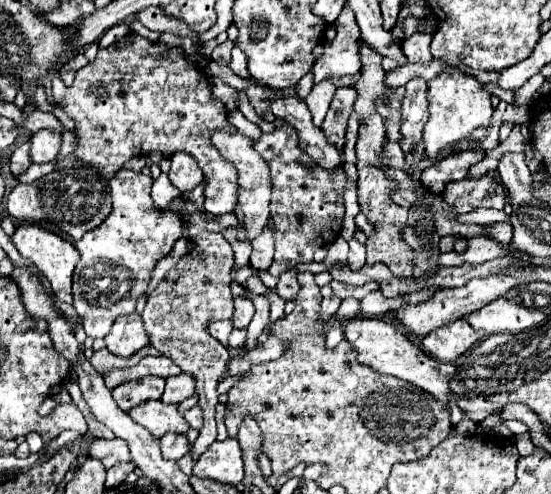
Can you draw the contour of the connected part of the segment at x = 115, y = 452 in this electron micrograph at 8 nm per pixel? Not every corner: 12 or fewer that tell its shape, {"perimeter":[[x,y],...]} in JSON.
{"perimeter":[[97,438],[89,454],[105,468],[131,462],[127,442]]}

